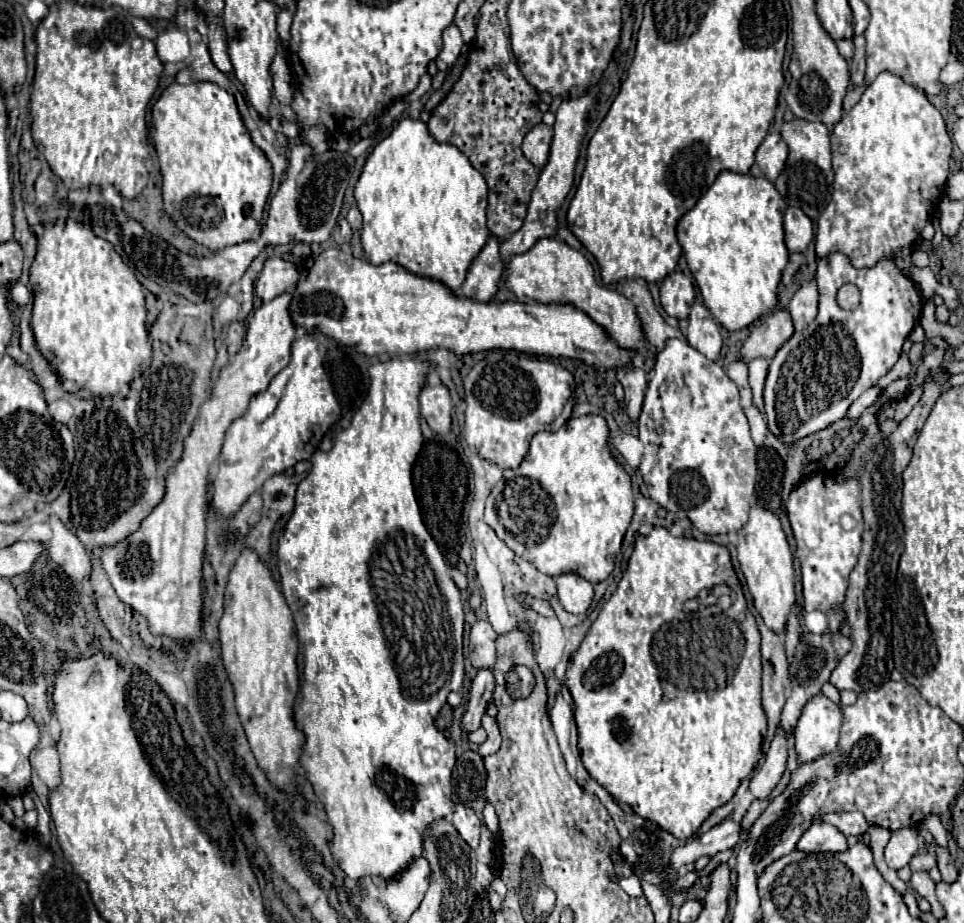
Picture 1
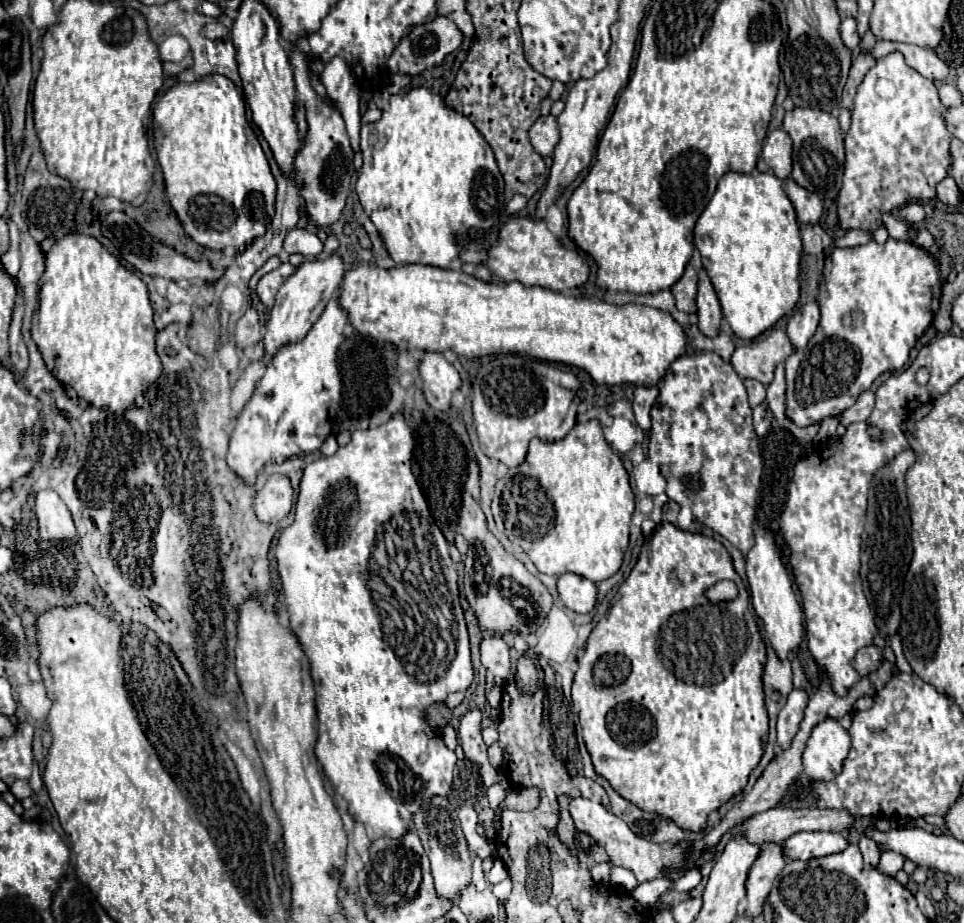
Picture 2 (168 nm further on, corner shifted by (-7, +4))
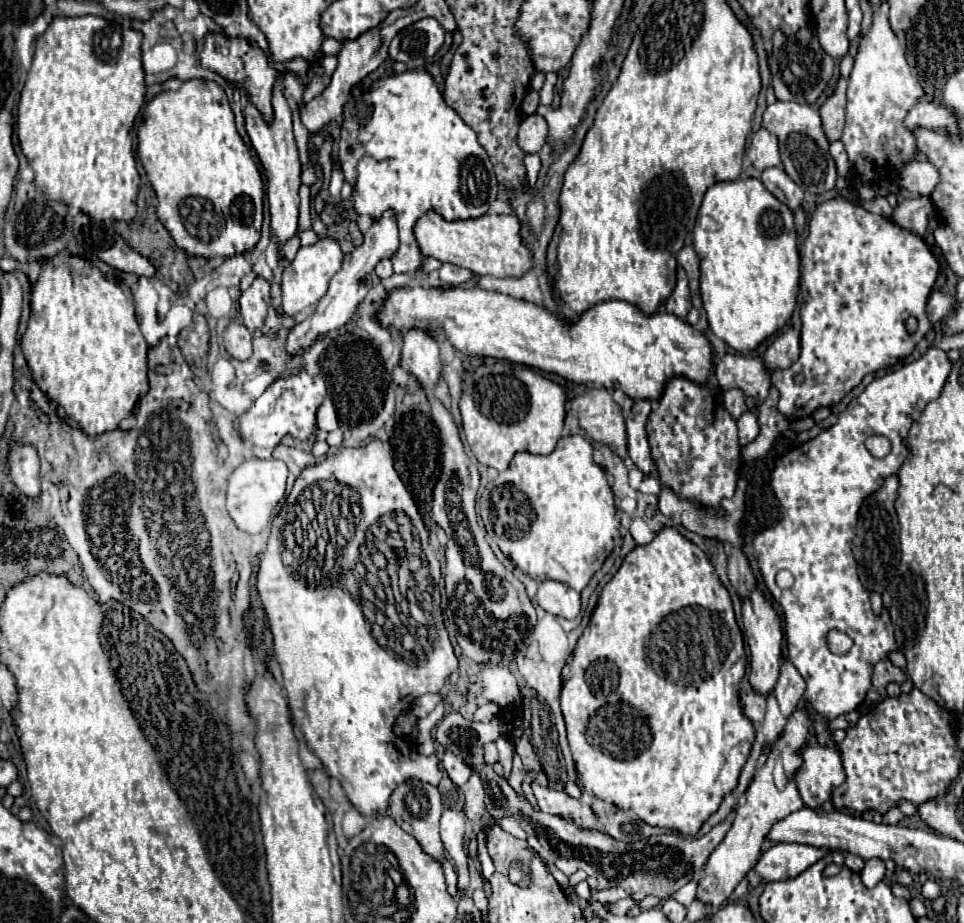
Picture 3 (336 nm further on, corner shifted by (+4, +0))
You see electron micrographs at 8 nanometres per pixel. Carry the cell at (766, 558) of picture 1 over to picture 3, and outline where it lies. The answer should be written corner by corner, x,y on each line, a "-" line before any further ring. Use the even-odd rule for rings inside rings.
753,588
747,600
743,602
743,626
745,626
745,636
751,652
751,674
749,674
749,684
757,694
769,696
777,684
779,678
779,668
781,668
781,642
783,642
783,632
779,624
777,612
771,608
771,604
765,600
763,592
759,588

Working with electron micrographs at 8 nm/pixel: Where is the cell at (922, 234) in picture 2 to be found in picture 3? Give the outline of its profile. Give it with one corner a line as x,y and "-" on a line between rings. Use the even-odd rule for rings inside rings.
919,196
919,198
909,198
909,200
899,202
895,206
891,218
899,226
923,236
931,214
933,214
933,204
931,204
929,196

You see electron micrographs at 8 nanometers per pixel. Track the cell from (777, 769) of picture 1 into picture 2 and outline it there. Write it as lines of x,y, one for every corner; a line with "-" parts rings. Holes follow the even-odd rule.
794,688
788,696
786,706
780,710
780,714
778,714
778,750
780,752
790,748
790,744
798,732
798,726
804,718
806,704
808,704
808,694
804,690

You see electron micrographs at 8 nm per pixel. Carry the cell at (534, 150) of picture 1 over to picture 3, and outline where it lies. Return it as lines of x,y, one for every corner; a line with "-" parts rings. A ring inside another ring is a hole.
531,114
521,120
517,144
523,152
539,152
547,140
547,122
539,114

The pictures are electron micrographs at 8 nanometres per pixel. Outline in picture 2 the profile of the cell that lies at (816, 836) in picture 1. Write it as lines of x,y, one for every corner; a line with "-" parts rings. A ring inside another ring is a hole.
798,832
784,842
784,854
792,860
810,860
842,852
848,844
848,838
836,832

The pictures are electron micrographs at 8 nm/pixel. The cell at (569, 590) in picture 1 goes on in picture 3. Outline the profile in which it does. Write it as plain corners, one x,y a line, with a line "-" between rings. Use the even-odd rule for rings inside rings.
555,580
541,582
535,600
545,612
561,616
561,618
569,618
569,620
573,620
579,614
579,606
581,606
579,592

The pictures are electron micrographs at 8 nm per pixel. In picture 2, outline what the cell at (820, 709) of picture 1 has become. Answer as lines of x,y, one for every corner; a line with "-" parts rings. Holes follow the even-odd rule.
836,718
818,722
804,750
804,772
812,780
832,780
850,750
850,734

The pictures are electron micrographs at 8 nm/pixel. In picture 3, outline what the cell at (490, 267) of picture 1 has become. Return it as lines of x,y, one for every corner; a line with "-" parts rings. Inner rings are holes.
443,264
439,268
439,276
441,276
441,280
451,282
451,284
461,284
461,282
467,282
473,278
473,274
467,268
459,268
455,264

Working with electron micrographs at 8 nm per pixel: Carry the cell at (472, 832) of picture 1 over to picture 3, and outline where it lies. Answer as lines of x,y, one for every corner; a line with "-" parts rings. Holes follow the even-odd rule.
445,810
441,816
441,840
447,854
455,862
457,898
463,898
469,888
469,870
467,870
467,852
463,844
463,834
465,834
465,814

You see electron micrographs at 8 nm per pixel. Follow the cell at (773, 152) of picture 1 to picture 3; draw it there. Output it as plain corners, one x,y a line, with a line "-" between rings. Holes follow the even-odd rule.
759,128
751,138
751,146
747,150
747,156
757,170
765,170
765,168
771,168
771,166
781,166
777,136
769,134
765,128

